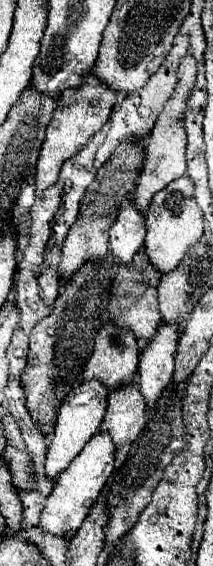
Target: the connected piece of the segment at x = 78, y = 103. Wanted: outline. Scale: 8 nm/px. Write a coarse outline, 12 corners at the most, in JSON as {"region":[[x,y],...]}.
{"region":[[89,71],[61,93],[37,161],[37,197],[117,103]]}

